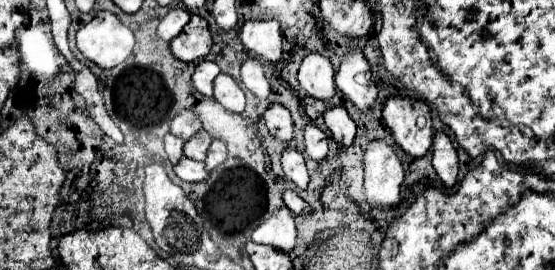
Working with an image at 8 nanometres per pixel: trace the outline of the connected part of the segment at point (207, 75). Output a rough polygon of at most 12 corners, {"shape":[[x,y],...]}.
{"shape":[[200,60],[192,76],[196,90],[212,96],[212,82],[218,68],[210,60]]}

